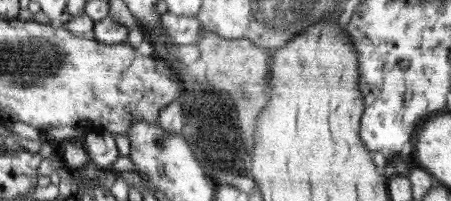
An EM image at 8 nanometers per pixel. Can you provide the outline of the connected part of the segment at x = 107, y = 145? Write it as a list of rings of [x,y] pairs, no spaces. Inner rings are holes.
[[[88,132],[81,144],[90,157],[90,161],[100,168],[111,170],[114,161],[119,156],[115,137],[109,132]]]

